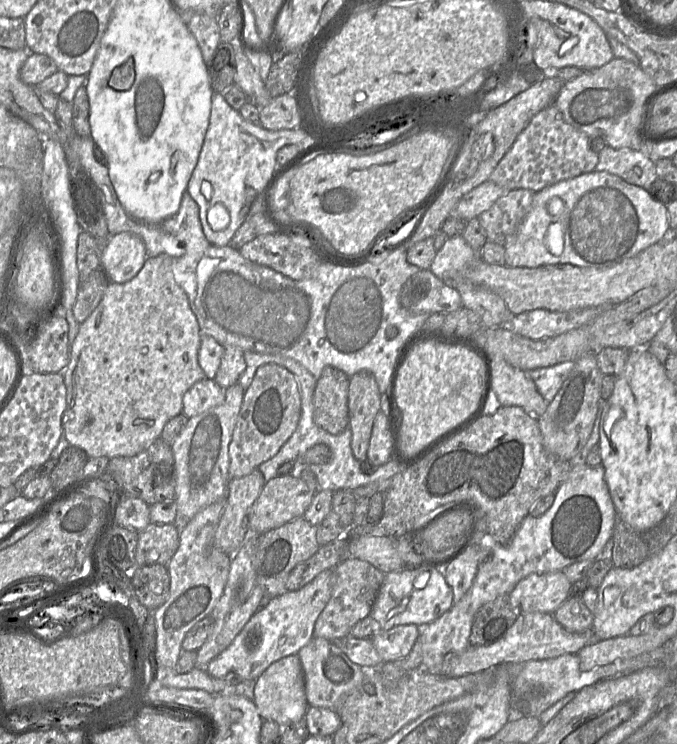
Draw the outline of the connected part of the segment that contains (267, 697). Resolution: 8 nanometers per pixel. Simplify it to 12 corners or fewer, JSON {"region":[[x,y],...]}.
{"region":[[297,654],[273,662],[254,682],[263,720],[281,727],[309,707]]}

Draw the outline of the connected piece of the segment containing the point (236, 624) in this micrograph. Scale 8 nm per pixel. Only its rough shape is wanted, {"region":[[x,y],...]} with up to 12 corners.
{"region":[[248,525],[233,554],[223,594],[210,614],[213,630],[197,650],[206,668],[266,598]]}

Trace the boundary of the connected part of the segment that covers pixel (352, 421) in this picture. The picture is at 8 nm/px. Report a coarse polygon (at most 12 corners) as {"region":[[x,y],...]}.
{"region":[[366,370],[349,378],[355,458],[367,460],[381,392]]}

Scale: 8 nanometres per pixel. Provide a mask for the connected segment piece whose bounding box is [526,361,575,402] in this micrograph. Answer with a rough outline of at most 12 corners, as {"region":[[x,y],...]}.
{"region":[[566,361],[526,372],[551,402],[574,366]]}

